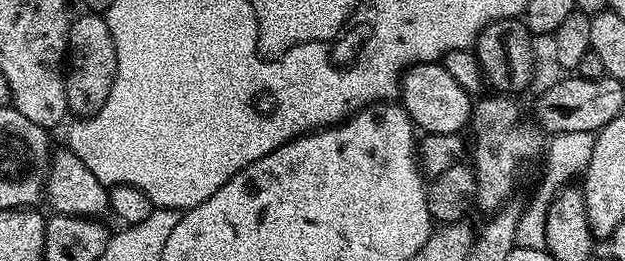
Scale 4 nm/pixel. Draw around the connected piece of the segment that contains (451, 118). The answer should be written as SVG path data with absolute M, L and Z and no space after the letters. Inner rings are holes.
M429 61L423 65L412 65L402 74L399 103L422 134L451 136L460 134L468 126L473 118L475 101L470 93L459 87L459 83L455 83L451 71L447 71L444 64Z

